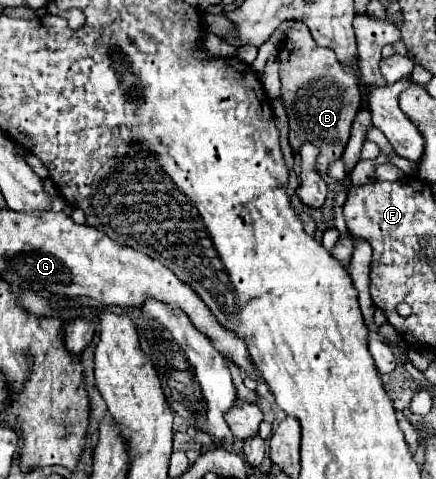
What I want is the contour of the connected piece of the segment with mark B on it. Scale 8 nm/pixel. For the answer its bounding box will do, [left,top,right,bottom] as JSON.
[280,23,360,175]

